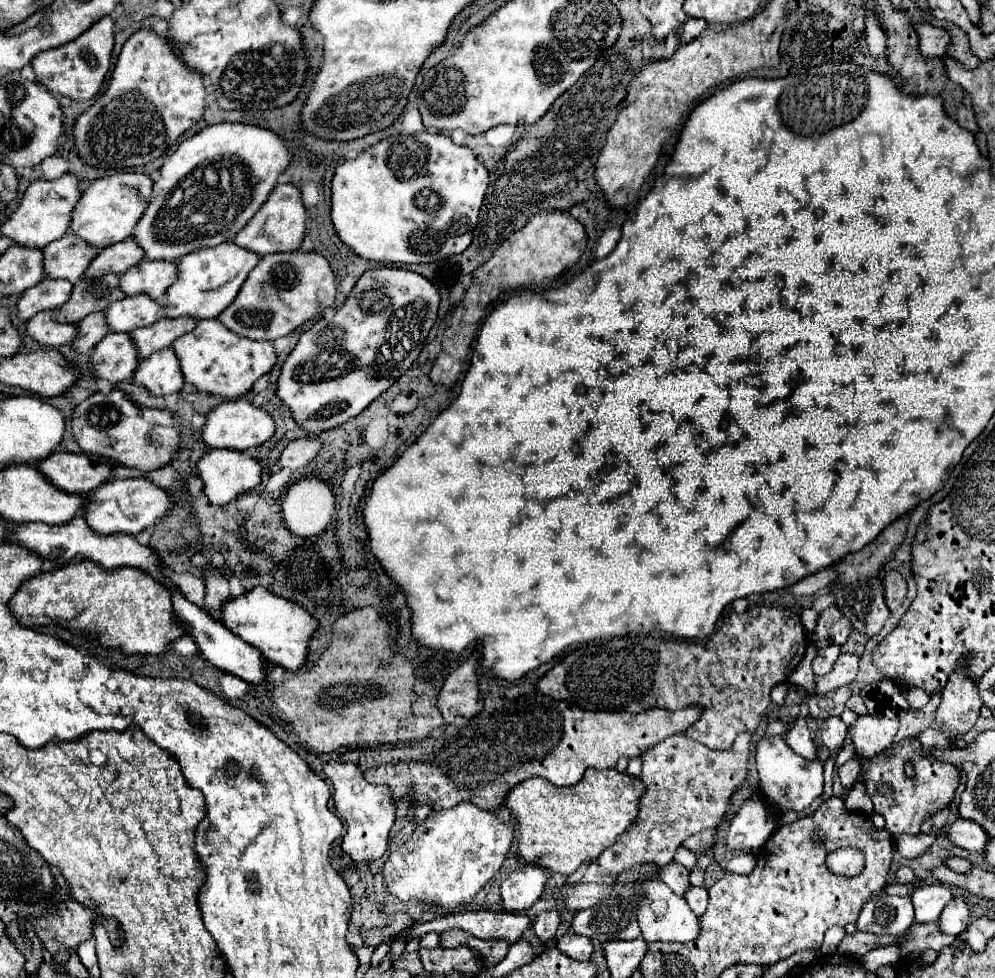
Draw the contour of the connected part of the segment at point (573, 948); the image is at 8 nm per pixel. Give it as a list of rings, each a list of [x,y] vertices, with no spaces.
[[[572,932],[558,938],[558,950],[562,950],[564,954],[568,954],[574,960],[590,960],[594,954],[592,942],[584,936],[576,936]]]

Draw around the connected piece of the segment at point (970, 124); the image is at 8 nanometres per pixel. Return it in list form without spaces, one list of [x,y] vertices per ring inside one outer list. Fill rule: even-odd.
[[[960,104],[960,106],[958,106],[956,120],[958,120],[958,124],[960,124],[962,128],[966,128],[966,130],[970,130],[970,132],[976,132],[976,130],[978,130],[978,124],[976,124],[976,120],[974,120],[972,110],[970,110],[970,108],[966,108],[964,104]]]

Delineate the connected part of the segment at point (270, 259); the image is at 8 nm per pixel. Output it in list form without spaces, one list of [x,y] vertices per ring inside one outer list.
[[[284,252],[262,256],[242,284],[234,302],[218,316],[232,332],[252,340],[276,340],[298,330],[336,298],[336,280],[328,260],[318,252]]]

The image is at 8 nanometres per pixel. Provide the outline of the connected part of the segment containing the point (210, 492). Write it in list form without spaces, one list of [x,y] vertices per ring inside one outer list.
[[[208,450],[198,462],[198,474],[204,480],[204,492],[212,504],[228,504],[230,500],[256,490],[262,482],[262,464],[240,450]]]

